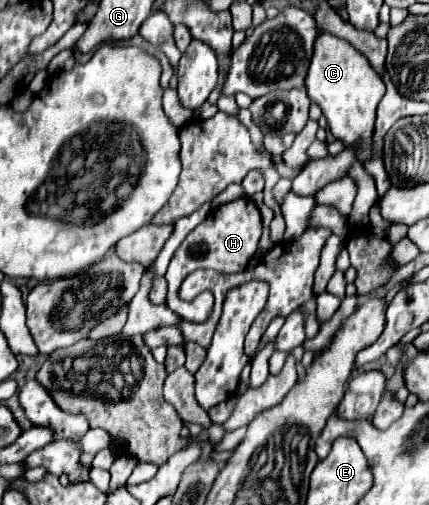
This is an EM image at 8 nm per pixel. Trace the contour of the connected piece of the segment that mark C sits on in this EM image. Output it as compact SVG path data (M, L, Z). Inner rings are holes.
M320 31L314 41L314 53L304 87L308 97L322 109L330 133L344 141L346 147L356 147L360 163L370 159L376 107L386 93L386 85L382 77L372 69L370 61L356 47L350 47L346 39L340 39L328 31Z

